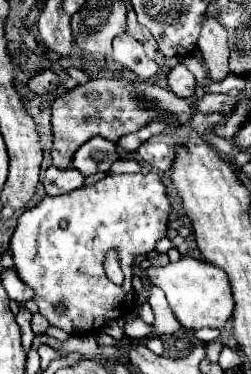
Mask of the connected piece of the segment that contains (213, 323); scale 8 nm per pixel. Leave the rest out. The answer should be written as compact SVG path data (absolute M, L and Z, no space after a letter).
M182 256L178 262L170 262L162 268L150 266L148 276L154 286L164 290L176 320L184 328L190 328L190 330L224 328L226 320L232 316L234 300L232 300L232 290L230 290L226 272L222 272L220 268L216 268L208 262Z

